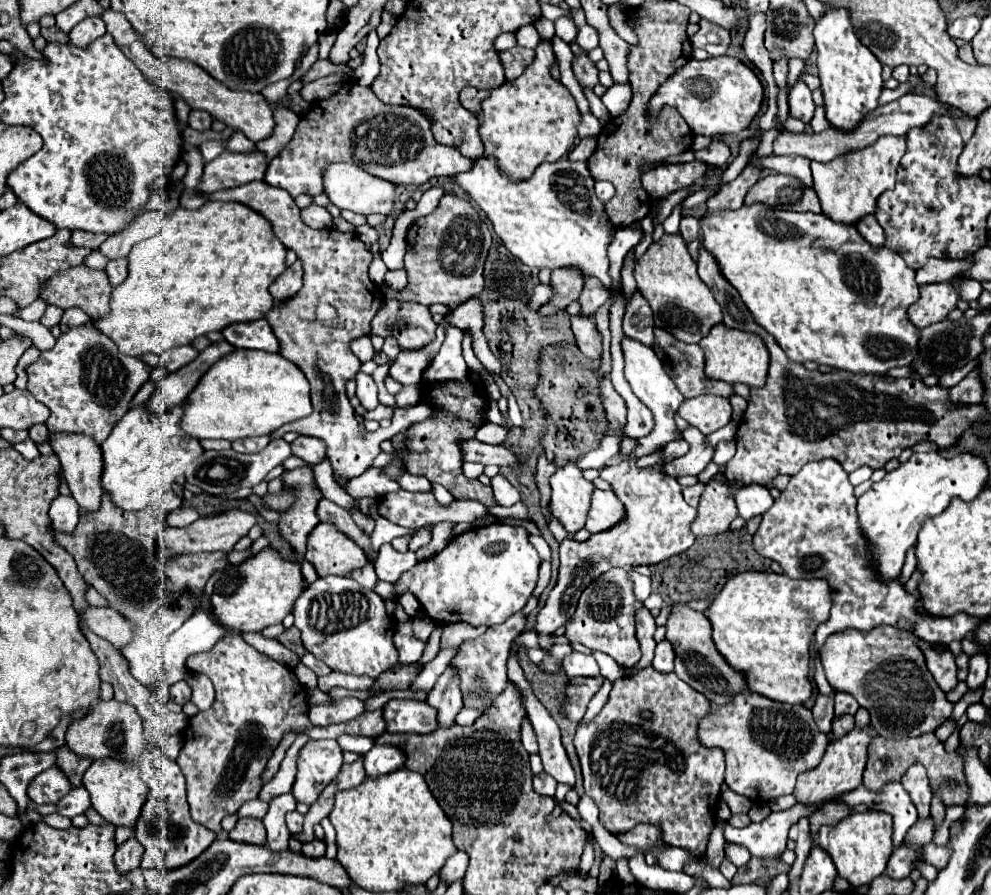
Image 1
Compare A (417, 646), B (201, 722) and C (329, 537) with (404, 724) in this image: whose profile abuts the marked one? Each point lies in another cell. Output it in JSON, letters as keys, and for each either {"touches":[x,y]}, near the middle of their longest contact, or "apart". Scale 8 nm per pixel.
{"A":"apart","B":{"touches":[383,719]},"C":"apart"}

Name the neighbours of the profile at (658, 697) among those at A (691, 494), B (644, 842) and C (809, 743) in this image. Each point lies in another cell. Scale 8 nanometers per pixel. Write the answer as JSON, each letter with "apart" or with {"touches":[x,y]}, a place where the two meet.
{"A":"apart","B":{"touches":[644,822]},"C":{"touches":[711,746]}}

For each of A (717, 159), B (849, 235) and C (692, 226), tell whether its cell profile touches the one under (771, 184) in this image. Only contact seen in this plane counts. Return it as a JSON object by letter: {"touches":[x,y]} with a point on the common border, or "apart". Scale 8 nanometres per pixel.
{"A":"apart","B":{"touches":[781,209]},"C":"apart"}

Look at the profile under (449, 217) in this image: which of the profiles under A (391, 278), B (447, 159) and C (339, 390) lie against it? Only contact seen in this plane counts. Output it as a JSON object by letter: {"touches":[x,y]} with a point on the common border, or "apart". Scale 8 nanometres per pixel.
{"A":{"touches":[400,289]},"B":"apart","C":{"touches":[382,292]}}

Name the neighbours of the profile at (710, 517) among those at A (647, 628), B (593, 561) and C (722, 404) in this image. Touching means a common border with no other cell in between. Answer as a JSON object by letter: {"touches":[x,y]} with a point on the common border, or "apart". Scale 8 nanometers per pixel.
{"A":"apart","B":{"touches":[692,523]},"C":"apart"}

